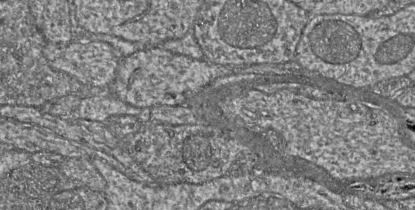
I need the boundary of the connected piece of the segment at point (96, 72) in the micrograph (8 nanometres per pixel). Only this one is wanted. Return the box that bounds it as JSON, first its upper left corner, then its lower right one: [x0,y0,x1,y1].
[43,40,121,90]

